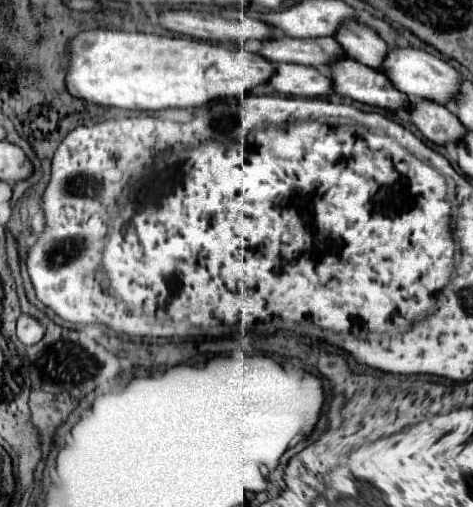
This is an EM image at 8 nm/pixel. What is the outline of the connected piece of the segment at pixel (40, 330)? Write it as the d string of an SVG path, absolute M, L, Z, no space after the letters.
M21 314L21 316L19 316L19 320L17 320L17 330L19 330L19 340L21 340L25 346L37 344L37 342L43 338L43 334L45 334L45 326L43 326L37 318L33 318L33 316L29 316L29 314Z

